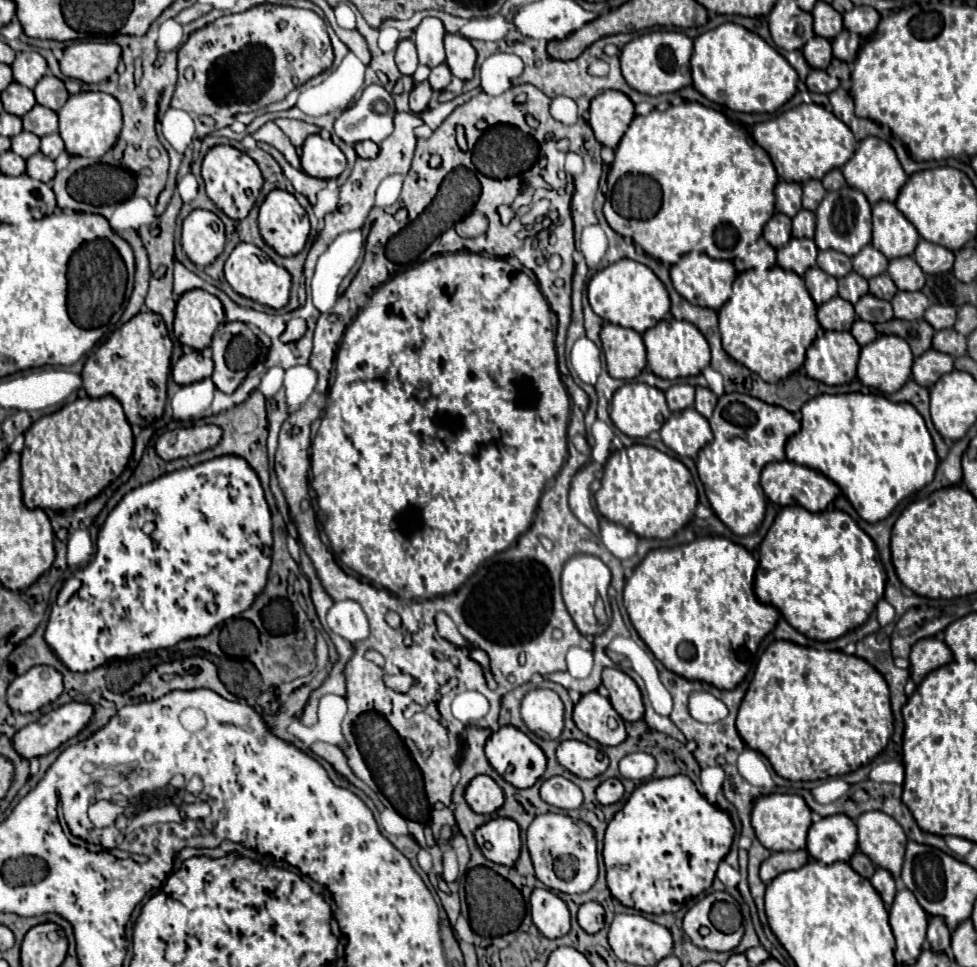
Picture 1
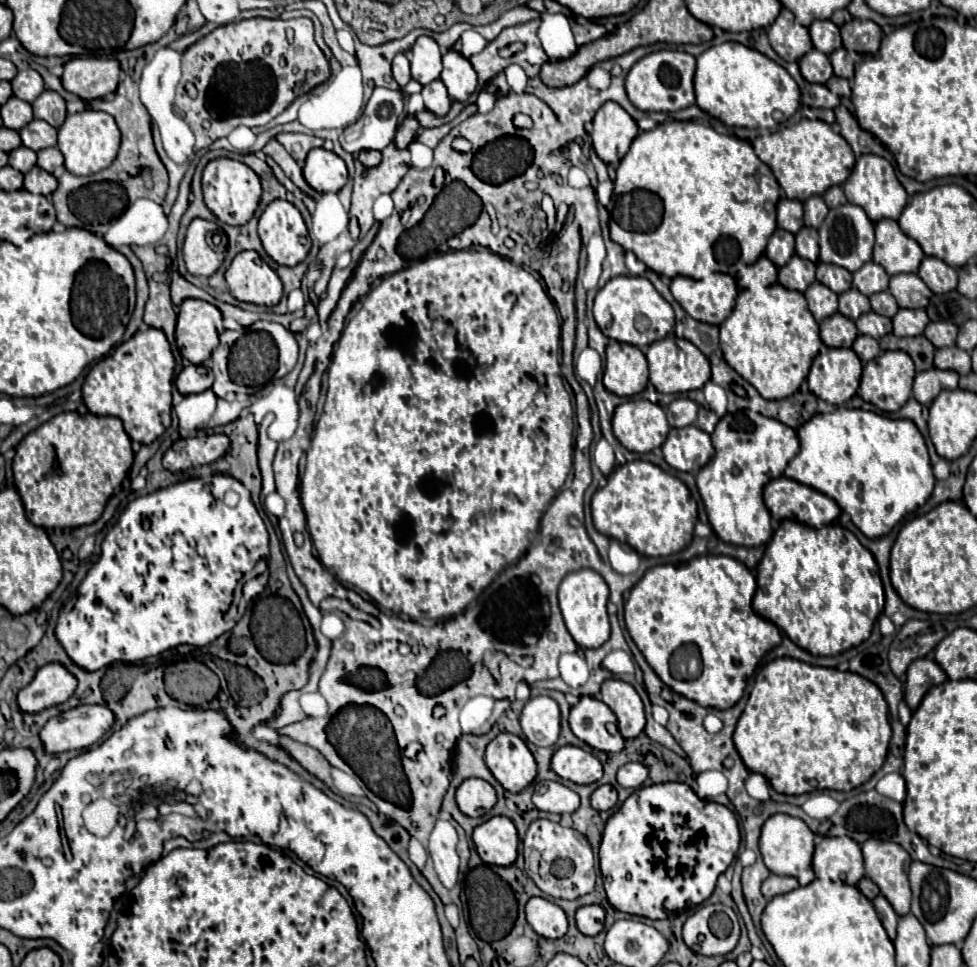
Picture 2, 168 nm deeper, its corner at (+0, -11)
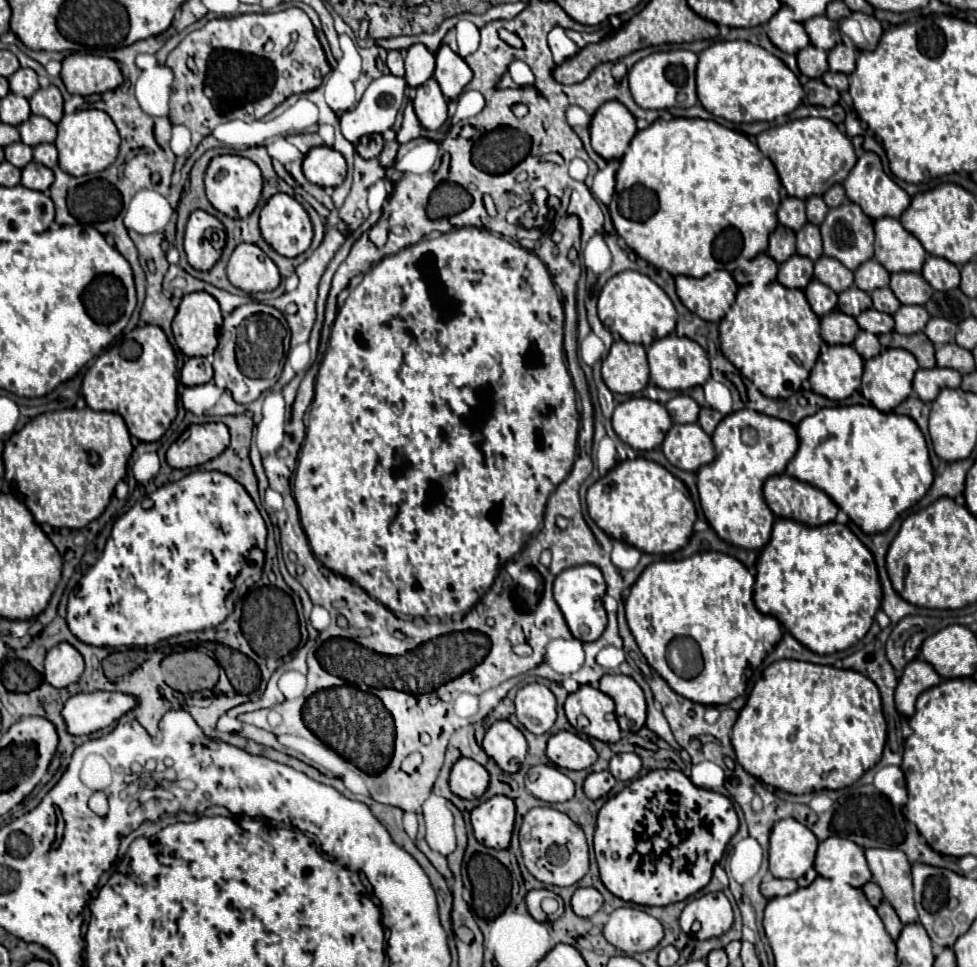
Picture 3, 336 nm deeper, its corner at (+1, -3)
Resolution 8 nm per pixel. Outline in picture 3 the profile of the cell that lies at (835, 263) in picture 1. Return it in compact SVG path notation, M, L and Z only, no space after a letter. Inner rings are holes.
M827 255L815 261L815 277L831 287L835 293L841 293L853 285L853 273L841 261Z

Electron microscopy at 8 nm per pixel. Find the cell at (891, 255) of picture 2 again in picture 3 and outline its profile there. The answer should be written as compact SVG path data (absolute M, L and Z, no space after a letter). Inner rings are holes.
M881 217L875 221L875 259L887 267L889 273L913 271L919 273L927 251L919 239L903 229L899 219Z

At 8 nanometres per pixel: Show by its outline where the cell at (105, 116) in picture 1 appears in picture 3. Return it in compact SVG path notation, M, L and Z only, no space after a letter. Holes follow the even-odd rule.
M83 109L71 115L63 115L59 123L59 135L55 141L57 151L59 151L59 167L75 177L93 173L93 171L103 171L117 159L119 141L121 139L119 139L117 127L105 111Z

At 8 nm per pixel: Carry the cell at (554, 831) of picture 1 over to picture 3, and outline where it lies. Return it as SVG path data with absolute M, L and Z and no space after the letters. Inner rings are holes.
M533 807L523 817L519 839L525 867L537 881L543 881L545 885L571 887L589 871L589 847L583 829L557 809Z

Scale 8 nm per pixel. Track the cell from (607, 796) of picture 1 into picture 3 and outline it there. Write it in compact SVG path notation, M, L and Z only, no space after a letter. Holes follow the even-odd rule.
M601 771L601 773L591 773L587 779L585 779L585 795L589 799L599 799L599 797L605 797L611 787L615 785L615 779L609 771Z

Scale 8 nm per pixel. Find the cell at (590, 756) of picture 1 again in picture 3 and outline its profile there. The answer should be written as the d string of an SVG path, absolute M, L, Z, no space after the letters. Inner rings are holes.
M559 731L551 735L547 743L547 757L563 769L579 771L589 769L597 761L597 751L591 747L589 741L577 737L569 731Z

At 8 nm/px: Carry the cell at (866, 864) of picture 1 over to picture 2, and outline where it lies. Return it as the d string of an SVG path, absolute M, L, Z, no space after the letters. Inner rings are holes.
M864 877L864 879L858 883L858 889L860 889L860 891L864 893L864 897L866 897L866 899L870 899L870 901L874 901L874 897L880 893L880 891L878 891L878 887L876 887L868 877Z

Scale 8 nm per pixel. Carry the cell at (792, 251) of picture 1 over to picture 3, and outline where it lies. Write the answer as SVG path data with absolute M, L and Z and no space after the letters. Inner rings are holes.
M791 255L785 263L779 265L777 281L791 289L805 289L807 283L813 279L813 261L803 255Z

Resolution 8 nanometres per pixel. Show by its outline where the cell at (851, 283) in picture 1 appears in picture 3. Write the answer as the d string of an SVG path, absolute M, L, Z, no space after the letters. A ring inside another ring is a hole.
M851 285L843 293L839 293L837 309L847 313L847 315L851 315L851 317L857 317L861 311L871 309L871 297L869 297L869 293L865 293L859 287Z

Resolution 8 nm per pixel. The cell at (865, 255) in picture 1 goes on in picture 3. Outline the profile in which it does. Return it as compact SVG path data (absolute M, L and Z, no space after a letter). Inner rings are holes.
M869 259L855 269L855 285L859 289L871 293L875 289L881 289L881 287L889 285L889 273L879 261Z

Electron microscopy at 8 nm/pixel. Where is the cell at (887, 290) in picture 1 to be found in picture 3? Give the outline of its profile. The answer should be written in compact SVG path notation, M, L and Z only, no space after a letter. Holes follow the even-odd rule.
M889 287L875 289L875 291L871 293L871 299L873 299L873 307L875 307L877 311L889 313L889 315L893 315L893 313L901 307L901 303L897 301L895 293L893 293Z

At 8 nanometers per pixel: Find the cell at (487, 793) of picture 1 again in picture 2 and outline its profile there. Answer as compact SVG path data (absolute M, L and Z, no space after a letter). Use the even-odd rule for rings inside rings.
M468 777L456 789L456 801L462 813L468 817L482 817L486 815L496 803L494 787L478 777Z

